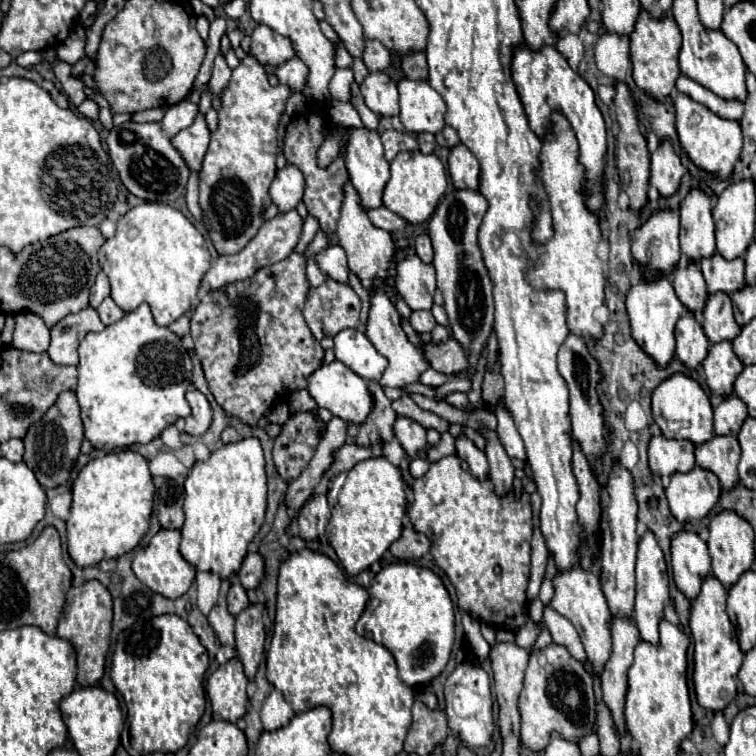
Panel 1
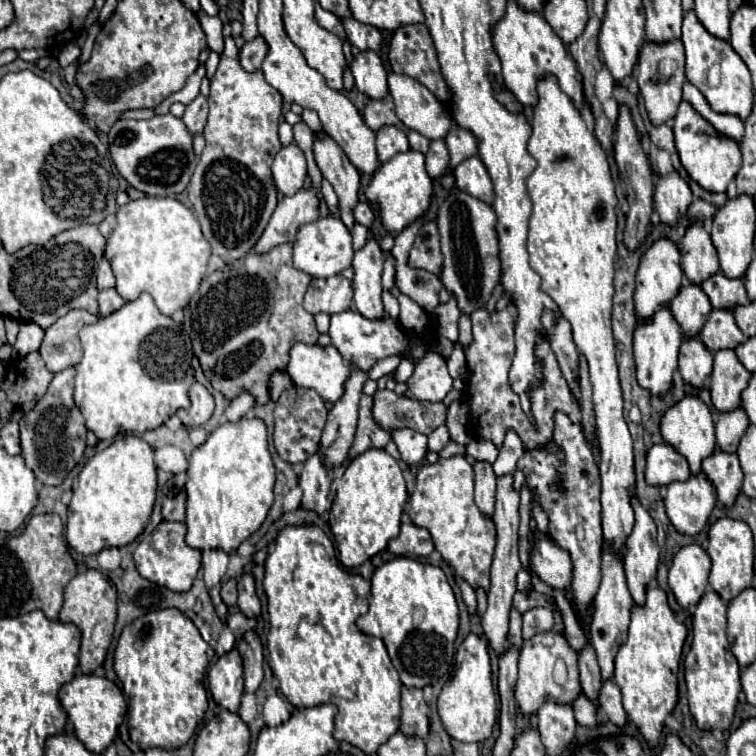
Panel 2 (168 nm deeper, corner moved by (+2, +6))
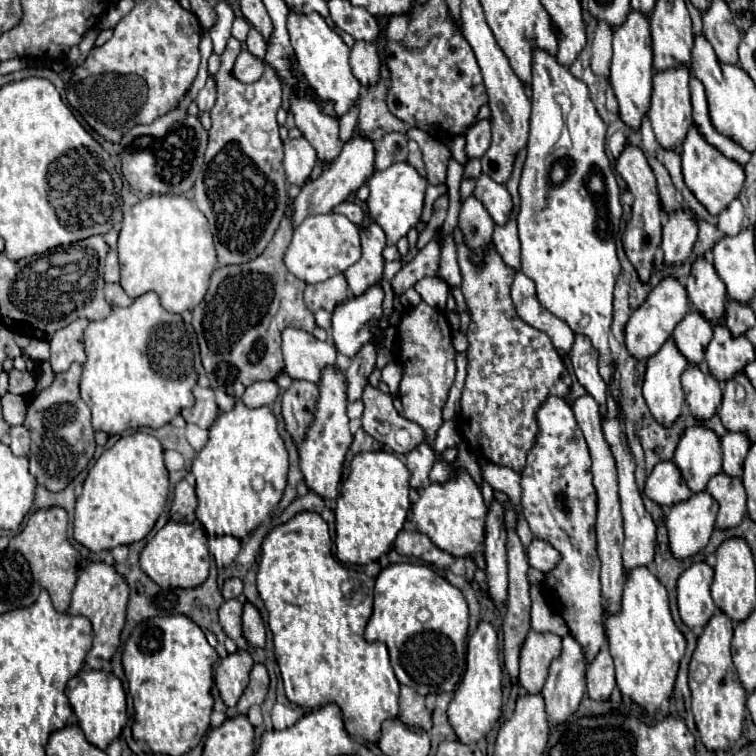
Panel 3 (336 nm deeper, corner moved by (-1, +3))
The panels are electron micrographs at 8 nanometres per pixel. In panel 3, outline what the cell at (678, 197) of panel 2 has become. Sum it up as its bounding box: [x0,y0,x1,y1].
[662,211,698,265]

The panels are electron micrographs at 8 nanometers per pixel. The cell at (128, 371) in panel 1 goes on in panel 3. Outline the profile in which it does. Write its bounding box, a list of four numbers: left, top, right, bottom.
[80,291,198,435]

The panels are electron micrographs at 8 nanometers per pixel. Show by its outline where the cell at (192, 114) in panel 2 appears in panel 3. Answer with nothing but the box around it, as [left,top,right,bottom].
[196,75,216,111]

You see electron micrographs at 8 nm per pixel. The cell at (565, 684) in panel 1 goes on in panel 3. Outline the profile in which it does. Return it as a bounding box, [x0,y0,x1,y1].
[520,631,560,693]

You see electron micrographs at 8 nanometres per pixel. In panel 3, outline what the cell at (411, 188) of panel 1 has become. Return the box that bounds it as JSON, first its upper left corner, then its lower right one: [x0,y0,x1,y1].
[366,163,428,245]

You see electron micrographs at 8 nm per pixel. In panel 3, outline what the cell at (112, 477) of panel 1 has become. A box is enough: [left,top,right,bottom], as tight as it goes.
[74,431,170,551]

